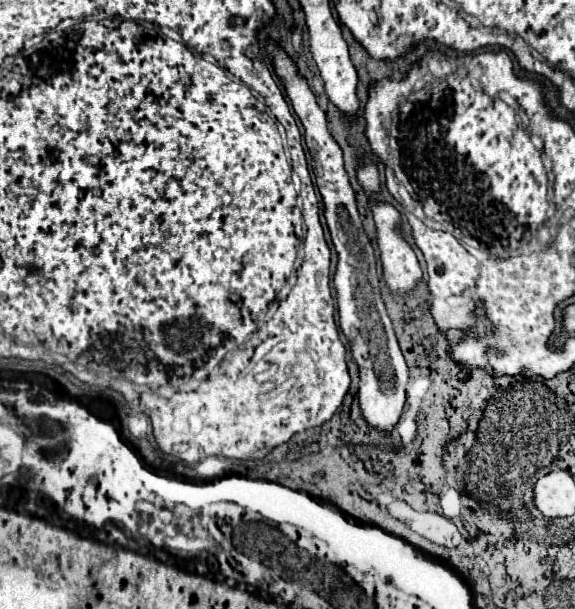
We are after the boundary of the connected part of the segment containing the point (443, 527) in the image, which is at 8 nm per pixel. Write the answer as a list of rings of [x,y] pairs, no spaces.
[[[391,501],[387,505],[389,513],[403,521],[411,531],[419,533],[421,537],[437,543],[437,545],[443,545],[443,547],[457,547],[461,543],[461,535],[457,531],[457,527],[443,515],[439,513],[419,513],[415,509],[411,509],[405,501]]]

